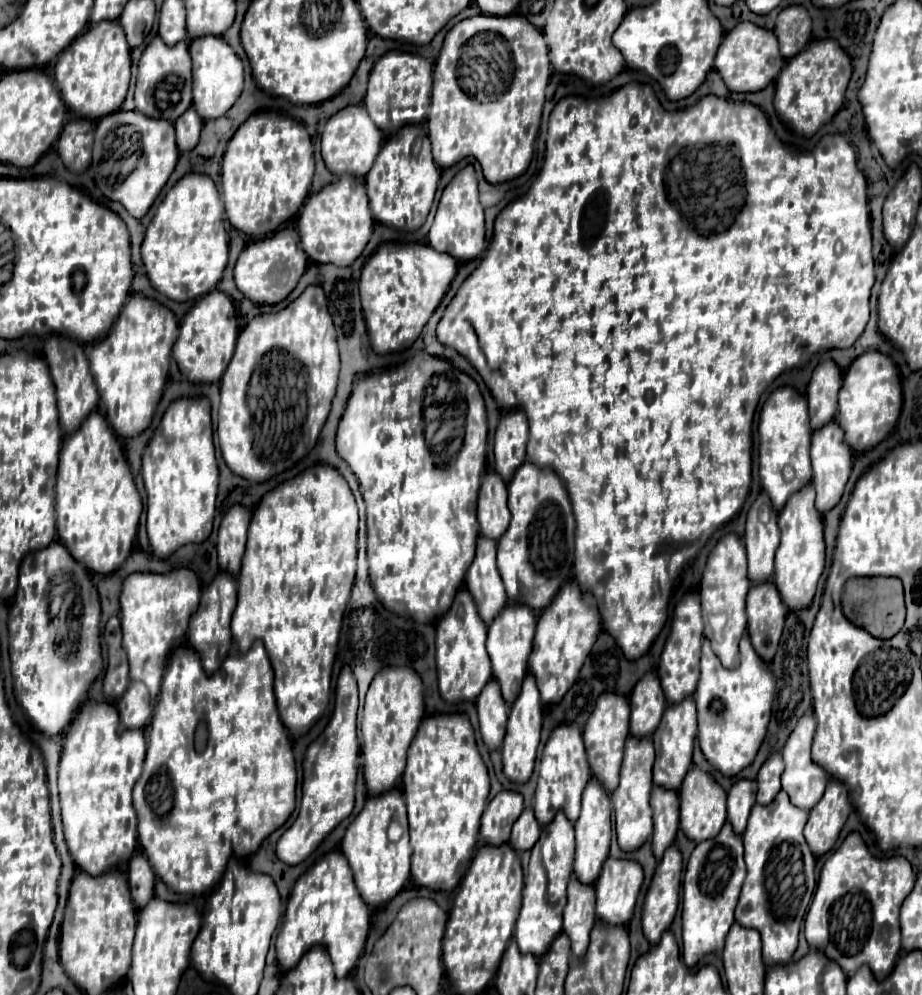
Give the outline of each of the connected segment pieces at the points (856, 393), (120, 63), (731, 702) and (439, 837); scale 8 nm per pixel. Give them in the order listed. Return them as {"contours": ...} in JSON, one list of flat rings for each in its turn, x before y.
{"contours":[[[867,350,857,356,851,366,845,370,843,386,839,390,839,424,847,434,847,442,851,442,853,452,865,452,879,444,895,426,901,410,903,394,901,394,901,378,895,362,879,352]],[[103,20,91,24,83,34,79,34,71,46,67,46,55,62,55,84,61,92,63,102,81,118,101,118,119,110,131,78,131,56,125,30,115,20]],[[749,634,739,640,739,666,725,668,711,652,709,640,703,638,701,676,693,694,699,718,699,746,705,758,725,776,739,774,749,766,765,738,771,708,775,700,775,674,771,664,755,654]],[[435,714,429,716,421,722,409,750,407,750,407,770,403,774,403,794,405,794,405,802,407,802,407,814,409,814,409,832,411,832,411,878,417,886,427,886,431,890,445,890,451,892,463,878,463,874,467,872,467,866,471,864,471,856,475,854,477,848,477,840,479,840,479,822,481,822,481,814,483,808,487,804,487,796,489,796,489,772,487,766,477,750,477,742,475,742,475,734,471,728,471,722,467,718,467,714]]]}

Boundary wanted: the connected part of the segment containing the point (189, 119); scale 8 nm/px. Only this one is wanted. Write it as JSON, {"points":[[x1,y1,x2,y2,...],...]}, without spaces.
{"points":[[187,108,177,120,175,120,175,130,177,130,177,146,181,152,187,152,195,148,199,140,203,120,195,112,195,108]]}

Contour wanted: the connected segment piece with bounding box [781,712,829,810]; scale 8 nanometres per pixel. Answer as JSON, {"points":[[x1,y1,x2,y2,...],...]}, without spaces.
{"points":[[811,712,803,714,797,722,797,726,793,728,793,732,789,734,781,754,783,754,783,760,785,760,785,772,781,776,781,782,783,782,783,790,789,794,791,802,799,808,805,808,805,810,811,810,811,806,815,806,819,802,819,798,823,796,823,790,825,790,825,784,829,780,829,774,813,762,811,758,811,742,813,742,813,734,815,734,815,716]]}

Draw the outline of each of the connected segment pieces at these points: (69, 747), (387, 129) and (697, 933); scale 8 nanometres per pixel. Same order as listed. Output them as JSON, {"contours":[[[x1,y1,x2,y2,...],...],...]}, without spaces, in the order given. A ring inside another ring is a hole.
{"contours":[[[87,700,63,734,59,764,61,830,75,860,75,873,85,870,103,874,103,870,129,860,137,848,137,816,131,792,141,776,147,742,142,729,119,732,119,726,119,712,113,704]],[[395,50,383,54,369,74,369,88,363,100,367,112,371,114,371,120,385,134,395,134,395,130,399,130,399,126,405,124,423,122,427,118,431,82,433,82,433,64,427,58]],[[729,822,721,832,695,846,685,878,683,878,683,960,687,966,695,966,705,954,721,952,725,936,733,924,733,912,739,898,741,884,745,880,743,862,743,838,735,834]]]}

